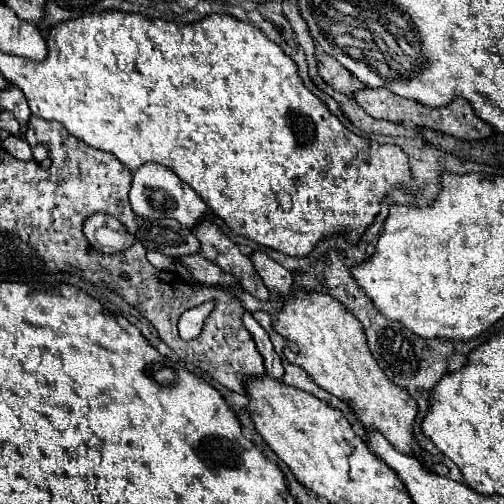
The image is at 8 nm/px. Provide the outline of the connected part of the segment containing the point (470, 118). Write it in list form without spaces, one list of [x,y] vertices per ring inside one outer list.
[[[364,88],[360,92],[356,92],[356,102],[372,116],[372,118],[378,118],[378,120],[390,120],[390,122],[404,122],[404,124],[414,124],[414,126],[420,126],[420,128],[430,128],[430,130],[438,130],[438,132],[444,132],[444,134],[450,134],[450,136],[456,136],[456,138],[464,138],[464,140],[482,140],[486,136],[492,134],[492,126],[488,126],[484,120],[480,120],[472,106],[464,100],[464,98],[454,98],[450,104],[442,106],[442,108],[430,108],[430,106],[422,106],[414,100],[408,100],[408,98],[402,98],[402,96],[396,96],[392,94],[388,88]]]

